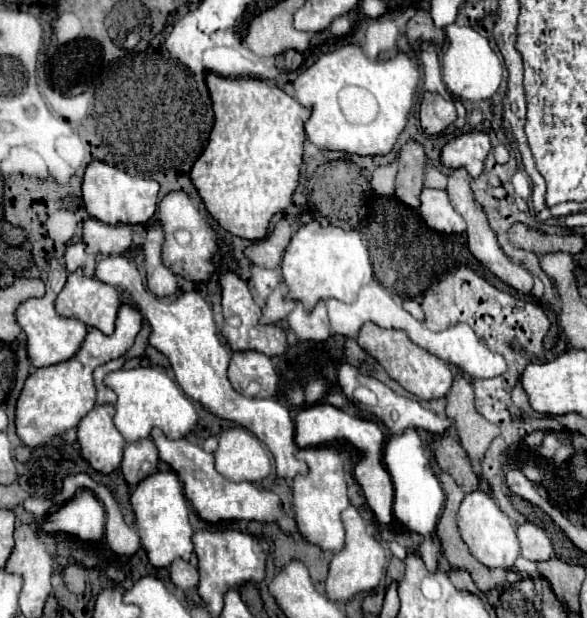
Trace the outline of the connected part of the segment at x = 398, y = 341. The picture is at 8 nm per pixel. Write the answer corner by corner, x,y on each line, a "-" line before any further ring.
364,325
358,333
358,345
368,351
386,371
392,379
396,379
406,391
414,393
418,399
438,399
446,397
446,393
452,387
452,371
444,361
430,355
422,347
410,341
410,337
404,331
396,329
380,329
378,325

